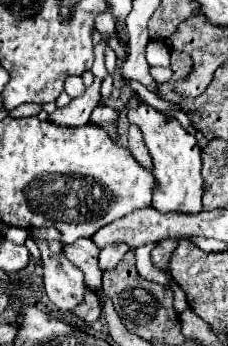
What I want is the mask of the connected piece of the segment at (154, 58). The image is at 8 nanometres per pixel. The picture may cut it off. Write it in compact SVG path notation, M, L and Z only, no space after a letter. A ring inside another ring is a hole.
M149 41L149 45L147 45L147 63L149 65L159 65L159 67L169 67L171 65L171 51L165 47L165 43Z

